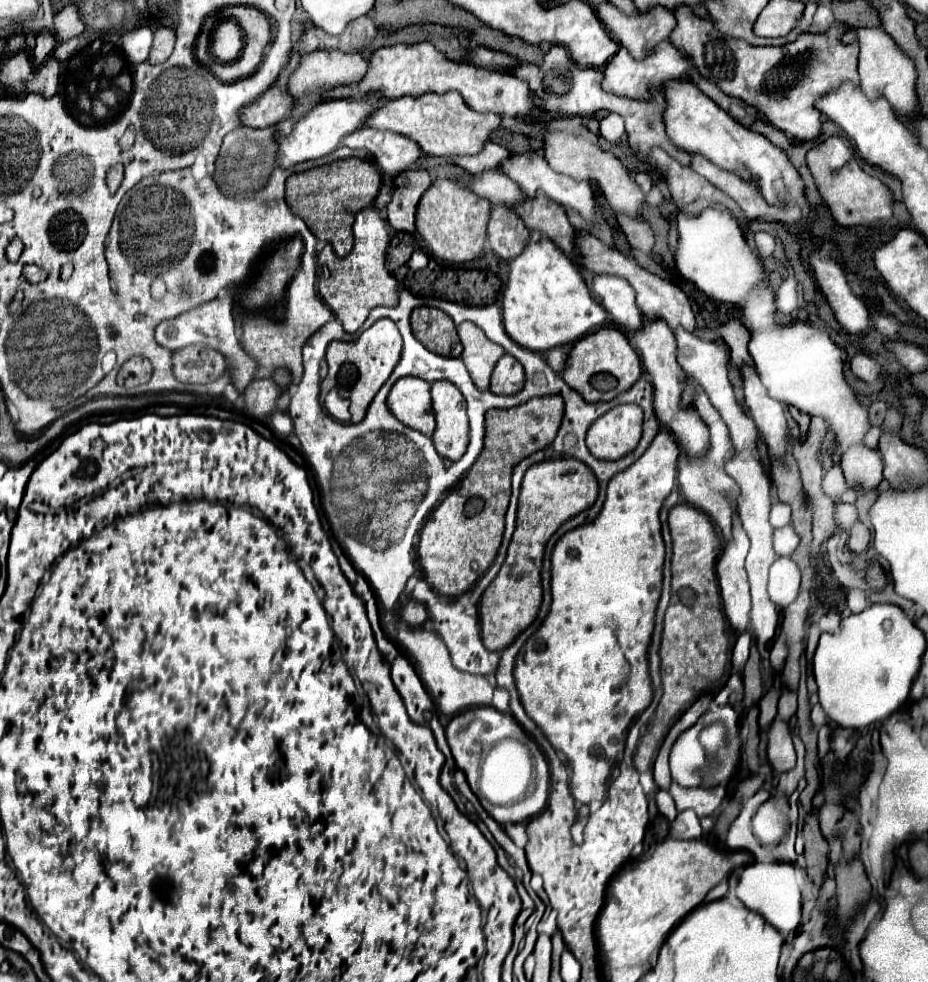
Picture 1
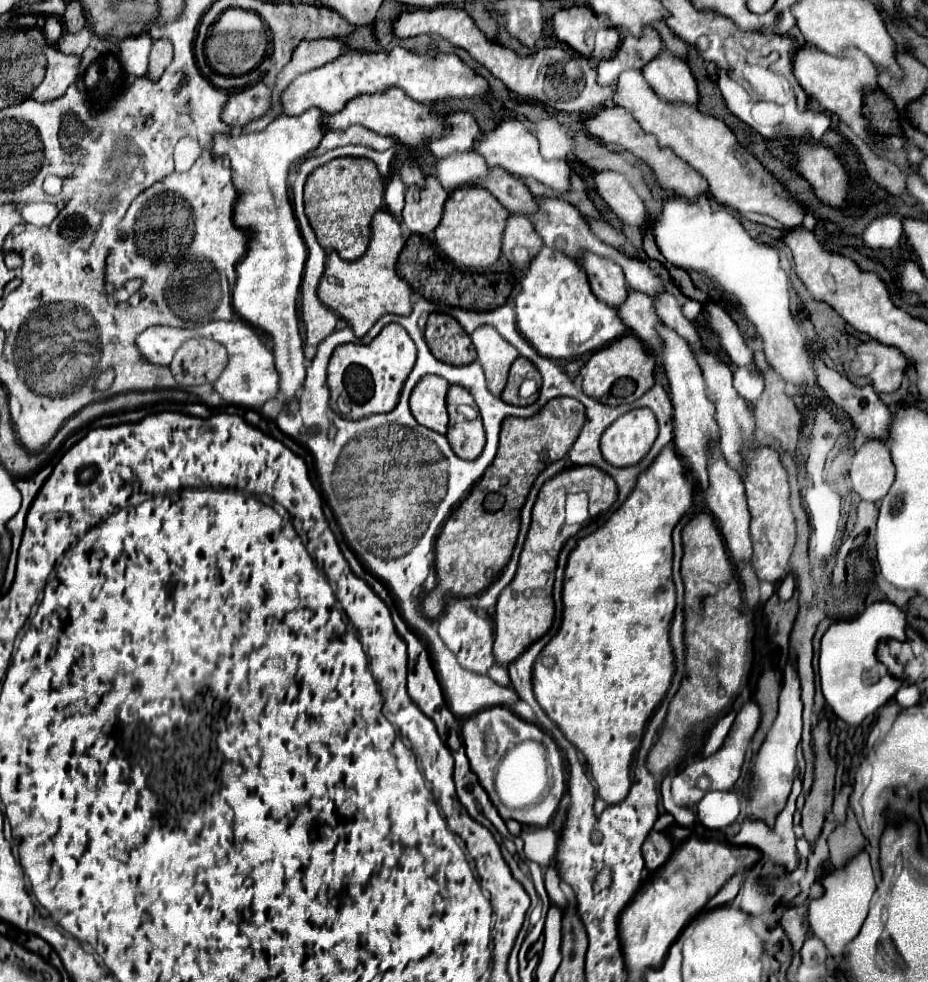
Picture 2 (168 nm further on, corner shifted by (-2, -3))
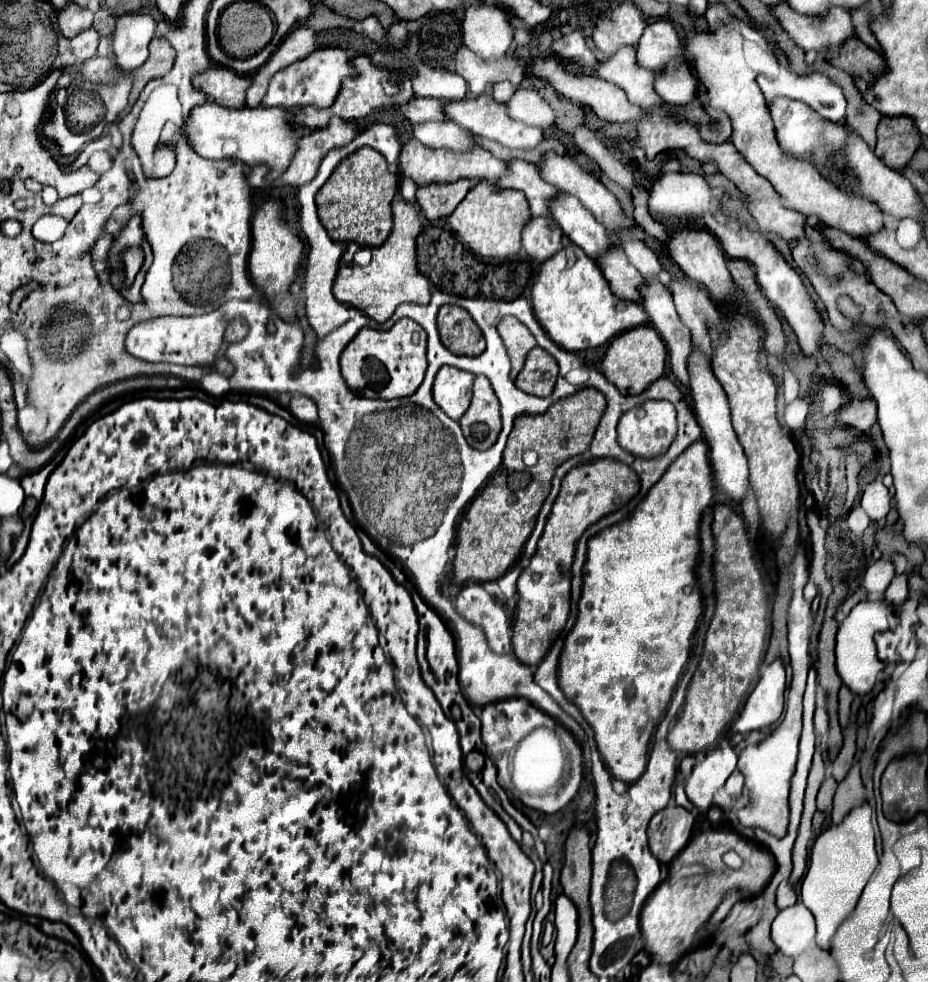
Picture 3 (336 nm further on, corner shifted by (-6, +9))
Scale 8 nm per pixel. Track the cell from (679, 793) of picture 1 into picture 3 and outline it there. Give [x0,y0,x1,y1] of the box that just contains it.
[726,661,786,741]

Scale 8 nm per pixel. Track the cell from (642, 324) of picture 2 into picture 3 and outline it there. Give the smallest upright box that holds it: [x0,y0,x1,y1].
[602,245,646,303]

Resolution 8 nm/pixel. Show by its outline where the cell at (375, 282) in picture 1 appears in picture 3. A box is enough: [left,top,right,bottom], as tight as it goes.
[332,195,430,323]

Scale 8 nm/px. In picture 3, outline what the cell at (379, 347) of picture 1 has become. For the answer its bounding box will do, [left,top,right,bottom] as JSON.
[340,319,428,399]

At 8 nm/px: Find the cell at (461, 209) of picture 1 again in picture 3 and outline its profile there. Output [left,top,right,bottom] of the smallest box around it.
[446,179,530,257]

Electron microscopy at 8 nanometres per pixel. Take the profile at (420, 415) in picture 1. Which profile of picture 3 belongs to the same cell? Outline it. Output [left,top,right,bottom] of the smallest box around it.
[432,367,472,421]

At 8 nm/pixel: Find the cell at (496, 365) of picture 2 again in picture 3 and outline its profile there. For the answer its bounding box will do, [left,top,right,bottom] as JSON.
[496,317,536,379]

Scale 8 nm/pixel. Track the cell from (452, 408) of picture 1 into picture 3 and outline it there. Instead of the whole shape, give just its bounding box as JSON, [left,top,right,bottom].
[460,375,502,449]

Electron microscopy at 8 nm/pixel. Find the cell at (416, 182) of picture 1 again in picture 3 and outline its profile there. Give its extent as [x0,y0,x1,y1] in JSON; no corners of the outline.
[416,179,470,221]

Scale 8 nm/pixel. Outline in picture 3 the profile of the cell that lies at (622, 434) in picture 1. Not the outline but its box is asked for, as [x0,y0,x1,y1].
[618,401,676,457]

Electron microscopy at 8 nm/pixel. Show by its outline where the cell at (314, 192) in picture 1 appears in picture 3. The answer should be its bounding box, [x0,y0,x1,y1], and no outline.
[316,147,398,247]

